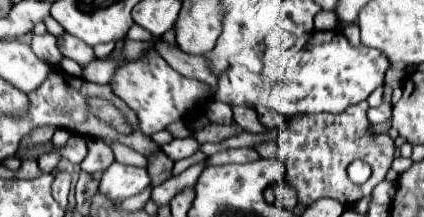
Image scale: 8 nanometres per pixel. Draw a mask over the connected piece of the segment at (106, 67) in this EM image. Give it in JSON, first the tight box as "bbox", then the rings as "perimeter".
{"bbox":[82,56,122,84],"perimeter":[[[108,56],[108,58],[104,58],[104,60],[96,60],[96,62],[90,62],[88,66],[84,66],[82,78],[88,80],[88,82],[108,84],[112,72],[114,72],[118,66],[122,66],[122,62],[114,60],[114,56]]]}

